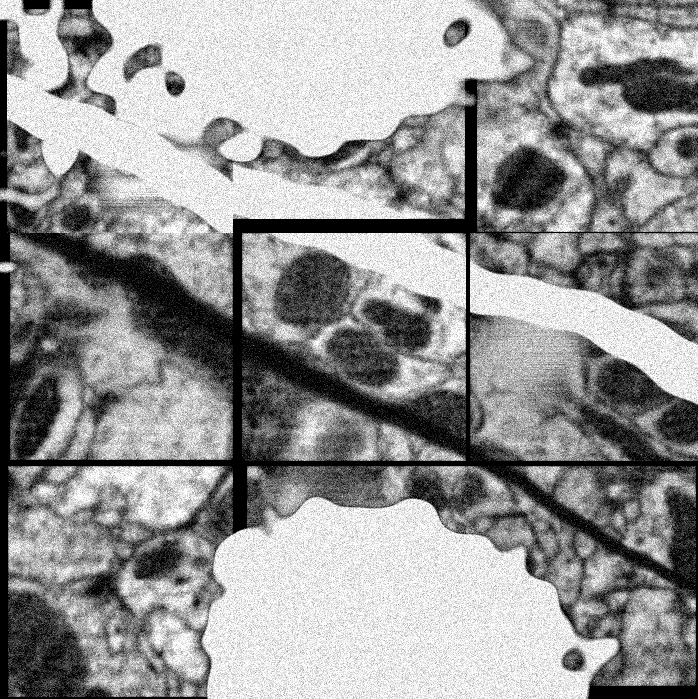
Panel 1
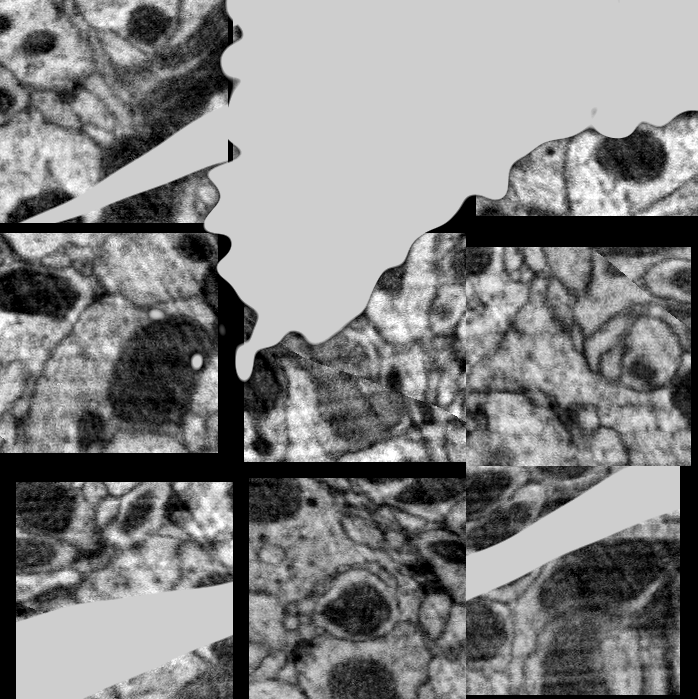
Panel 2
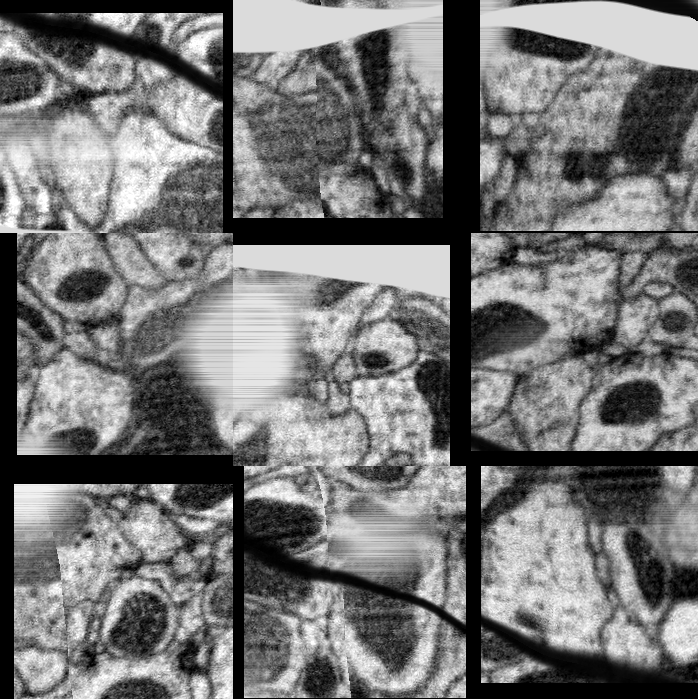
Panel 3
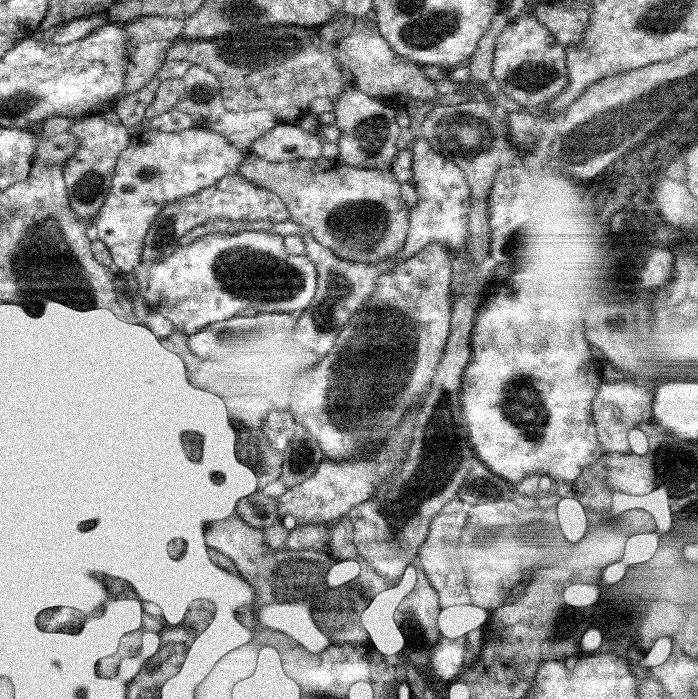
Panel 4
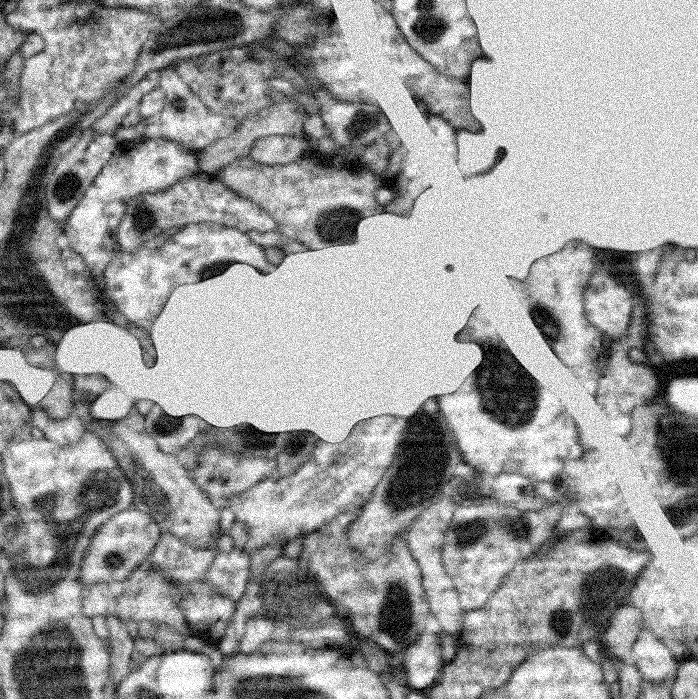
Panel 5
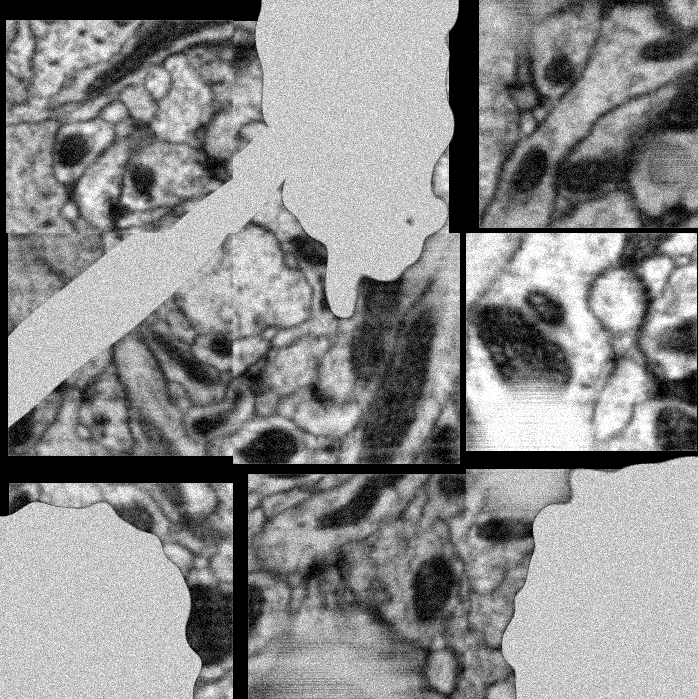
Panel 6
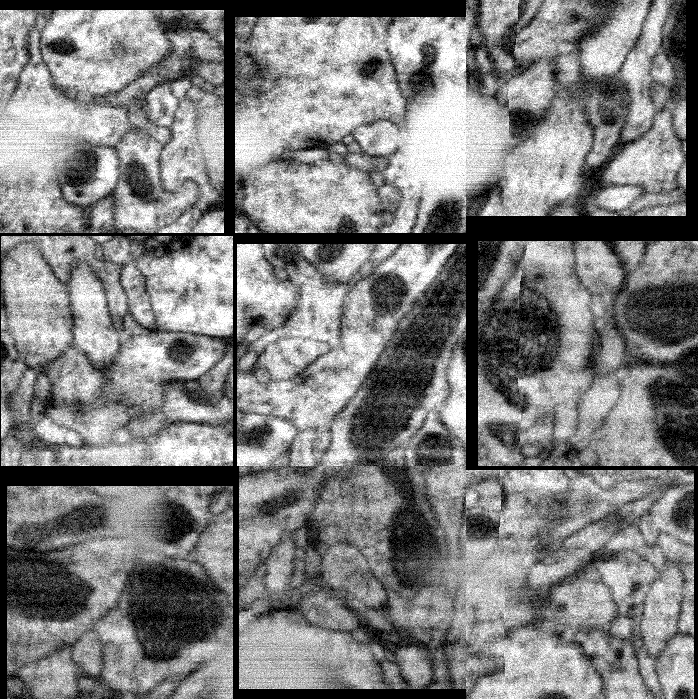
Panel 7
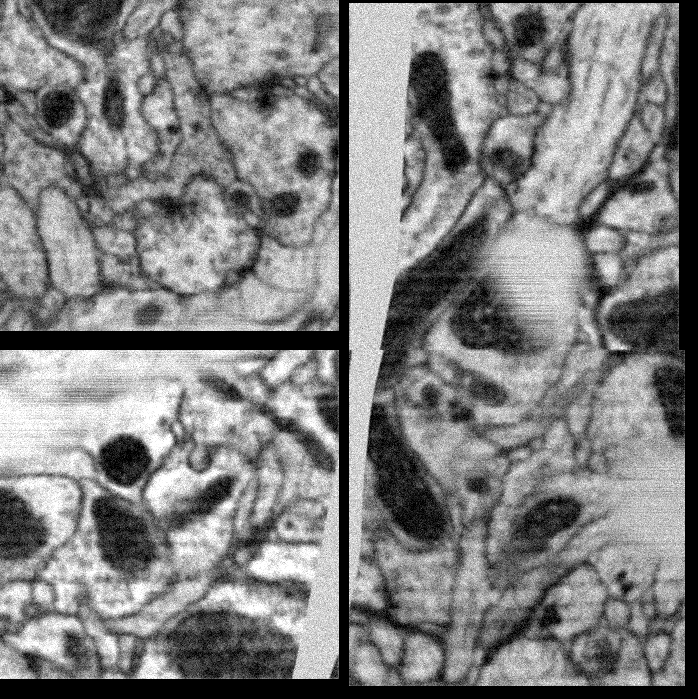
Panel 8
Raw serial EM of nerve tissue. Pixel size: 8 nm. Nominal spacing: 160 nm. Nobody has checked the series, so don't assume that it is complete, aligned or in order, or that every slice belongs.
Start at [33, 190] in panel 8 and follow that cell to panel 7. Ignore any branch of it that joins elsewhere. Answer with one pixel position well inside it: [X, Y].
[34, 216]

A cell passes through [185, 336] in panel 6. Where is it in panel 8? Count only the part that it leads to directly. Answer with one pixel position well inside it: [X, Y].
[109, 241]

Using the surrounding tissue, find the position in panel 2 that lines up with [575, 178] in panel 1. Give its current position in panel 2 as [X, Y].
[594, 157]

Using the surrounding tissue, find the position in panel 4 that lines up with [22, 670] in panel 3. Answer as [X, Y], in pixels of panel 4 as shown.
[250, 151]

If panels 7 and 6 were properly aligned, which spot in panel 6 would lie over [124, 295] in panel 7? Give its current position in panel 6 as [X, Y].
[107, 239]

